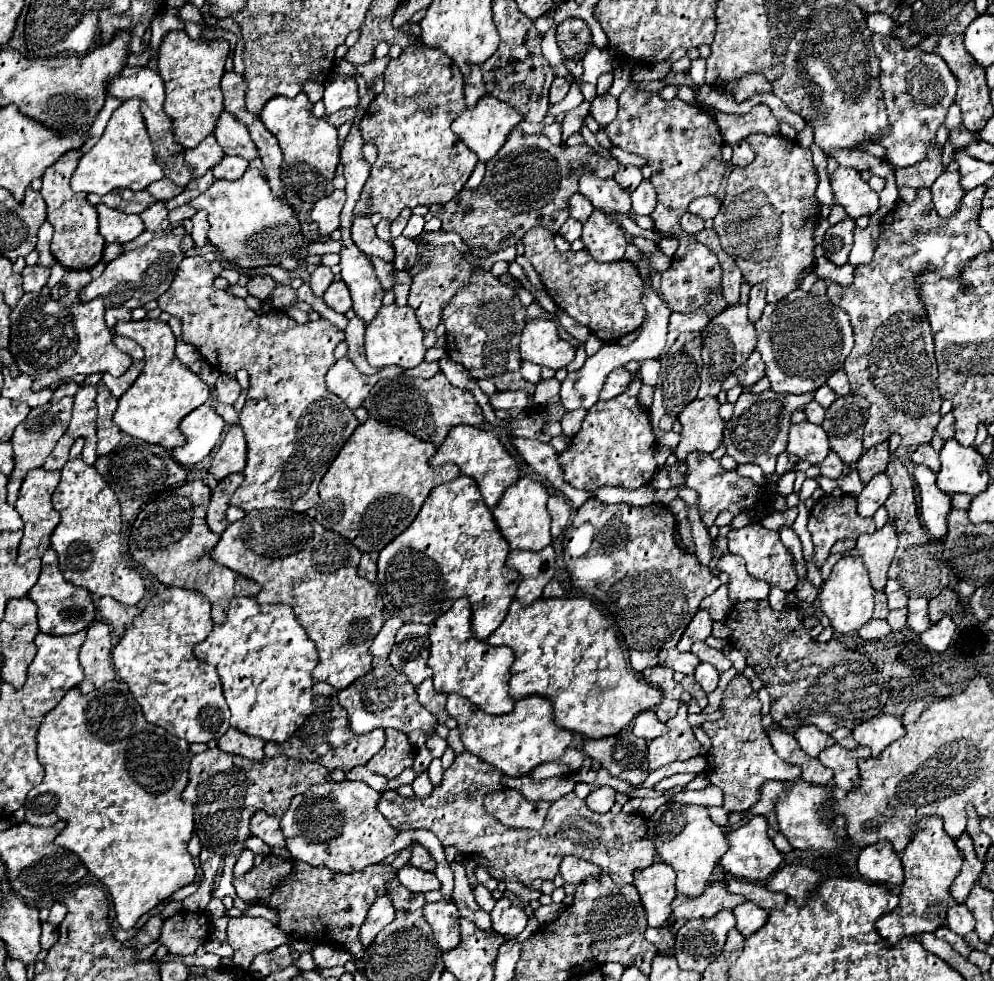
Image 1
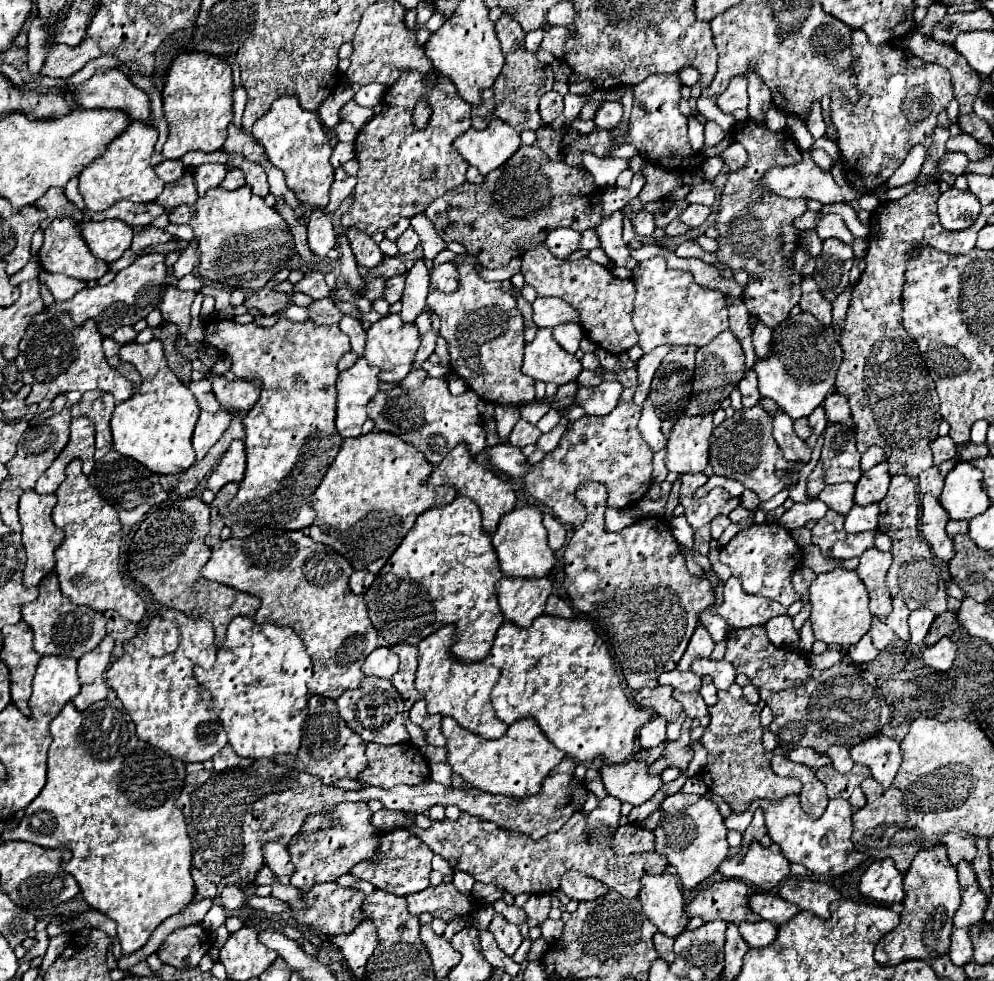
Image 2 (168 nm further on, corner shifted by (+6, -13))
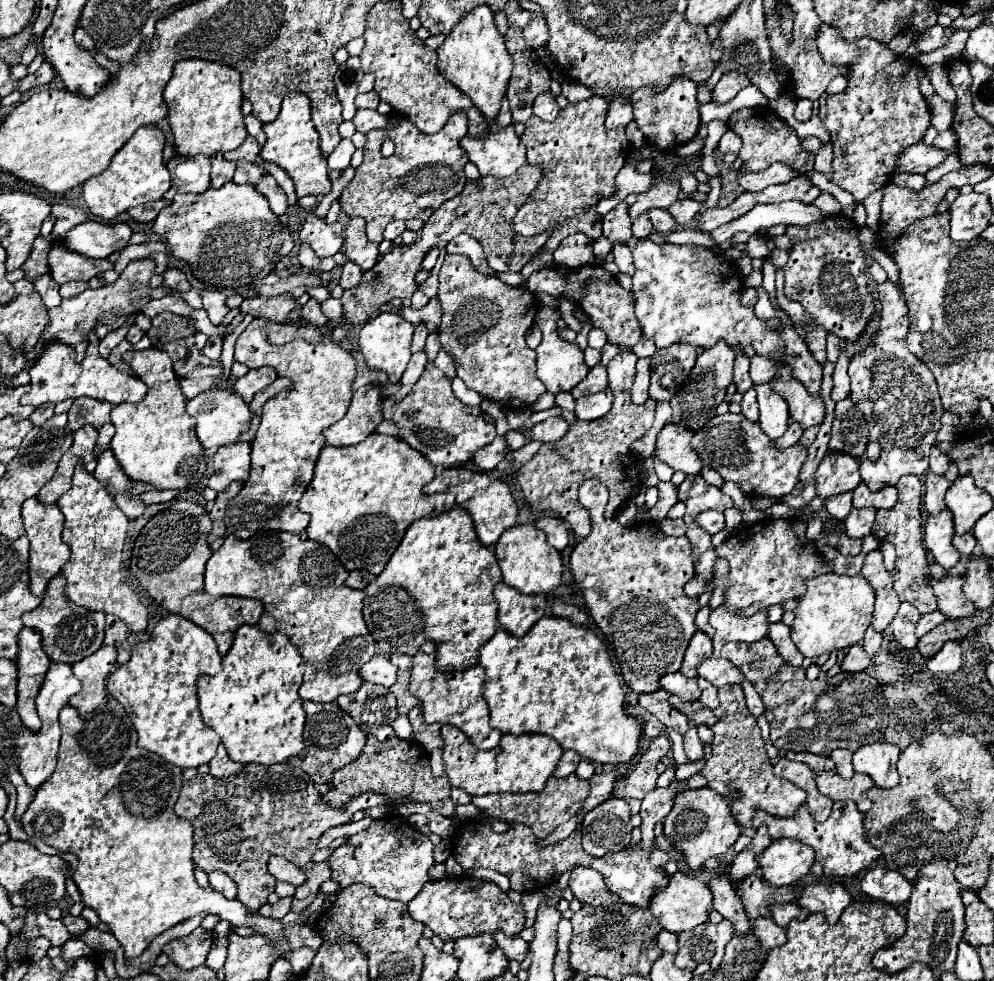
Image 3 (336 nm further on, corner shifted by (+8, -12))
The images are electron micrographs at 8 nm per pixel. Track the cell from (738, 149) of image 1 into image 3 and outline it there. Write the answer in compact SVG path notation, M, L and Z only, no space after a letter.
M726 131L726 133L722 135L720 143L718 143L718 151L720 151L720 153L738 153L740 147L742 147L742 141L740 141L740 137L738 137L736 133L732 133L732 131Z

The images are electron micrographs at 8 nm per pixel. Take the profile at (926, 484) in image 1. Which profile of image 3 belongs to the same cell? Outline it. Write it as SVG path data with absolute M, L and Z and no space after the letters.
M948 509L940 511L940 515L928 515L924 523L924 543L934 555L936 563L940 563L944 569L950 569L958 563L960 553L952 545L954 535L954 523L952 513Z

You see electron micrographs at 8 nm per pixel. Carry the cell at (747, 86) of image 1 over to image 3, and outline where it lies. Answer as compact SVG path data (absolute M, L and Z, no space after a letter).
M728 71L722 75L718 85L712 89L712 101L714 103L728 103L738 95L740 89L750 85L750 79L744 73L738 71Z

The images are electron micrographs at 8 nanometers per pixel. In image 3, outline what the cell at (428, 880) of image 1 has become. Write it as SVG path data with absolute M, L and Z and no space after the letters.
M444 877L438 881L428 881L420 895L408 903L408 911L412 919L428 925L444 941L478 933L494 933L496 929L502 929L506 935L516 935L524 927L526 919L522 907L512 905L508 895L500 891L496 883L472 881L468 877Z

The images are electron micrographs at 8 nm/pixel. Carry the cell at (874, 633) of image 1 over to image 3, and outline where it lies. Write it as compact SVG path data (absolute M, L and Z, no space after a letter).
M858 643L858 645L852 645L842 661L842 671L848 671L848 673L858 673L858 671L864 671L866 667L870 665L870 657L868 653L864 651L864 647Z

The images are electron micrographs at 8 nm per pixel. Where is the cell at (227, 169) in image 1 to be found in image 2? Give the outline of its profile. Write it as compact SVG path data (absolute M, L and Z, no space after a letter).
M240 168L228 170L228 174L226 174L224 182L222 182L222 188L224 190L236 190L240 186L244 186L244 172Z

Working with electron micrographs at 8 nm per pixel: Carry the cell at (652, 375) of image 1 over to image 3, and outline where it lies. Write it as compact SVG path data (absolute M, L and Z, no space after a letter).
M652 455L650 459L652 459L652 463L654 463L654 471L656 471L658 479L660 479L660 481L670 481L670 477L672 477L674 471L672 471L666 463L660 463L660 459L656 459L656 455Z

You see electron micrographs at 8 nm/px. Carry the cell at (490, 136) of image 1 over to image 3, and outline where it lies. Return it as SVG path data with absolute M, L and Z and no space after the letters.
M508 125L504 131L484 135L484 139L464 135L460 147L478 167L480 175L508 177L526 163L526 147L514 133L512 125Z

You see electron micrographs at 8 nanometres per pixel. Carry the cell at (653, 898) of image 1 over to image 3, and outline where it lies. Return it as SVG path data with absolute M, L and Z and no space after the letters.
M676 871L670 877L670 883L658 891L654 891L652 895L652 903L650 903L650 911L652 915L660 921L662 929L670 931L670 933L682 933L682 931L692 931L696 925L704 923L708 913L712 911L712 893L708 889L708 885L704 885L702 881Z

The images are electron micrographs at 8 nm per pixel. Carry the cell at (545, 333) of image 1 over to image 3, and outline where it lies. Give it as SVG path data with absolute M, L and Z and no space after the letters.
M540 307L536 313L534 323L542 331L542 343L536 347L536 377L546 385L548 393L560 393L560 391L570 391L576 383L580 383L588 375L588 365L584 363L584 353L576 343L568 343L560 339L556 331L556 321L558 313L554 307Z

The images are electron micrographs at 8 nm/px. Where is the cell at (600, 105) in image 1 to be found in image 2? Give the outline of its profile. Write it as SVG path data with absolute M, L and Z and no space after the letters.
M604 102L594 116L594 122L602 130L612 130L622 118L622 104L620 102Z

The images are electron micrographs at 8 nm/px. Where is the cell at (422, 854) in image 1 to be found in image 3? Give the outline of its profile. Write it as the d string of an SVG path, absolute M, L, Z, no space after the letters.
M386 815L376 819L368 829L348 837L332 851L328 863L332 867L332 879L338 881L340 887L362 883L374 887L382 897L408 903L420 893L422 885L430 881L428 869L434 865L432 849L432 841L410 827L400 815Z

